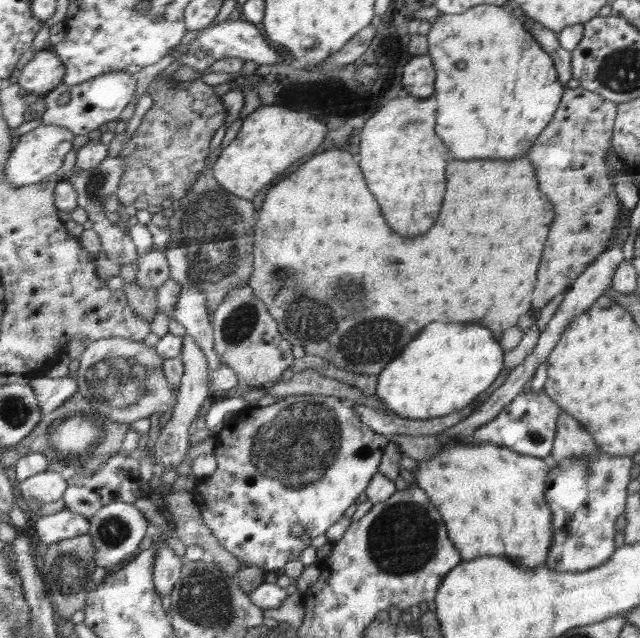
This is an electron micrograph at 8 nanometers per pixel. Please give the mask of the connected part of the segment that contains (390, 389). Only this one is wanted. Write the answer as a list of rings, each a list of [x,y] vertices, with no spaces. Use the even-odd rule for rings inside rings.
[[[433,323],[433,325],[429,325],[429,329],[425,329],[425,333],[421,333],[421,337],[413,339],[413,345],[409,345],[409,349],[405,349],[405,353],[401,357],[397,357],[397,361],[393,361],[393,365],[391,363],[387,364],[383,371],[378,373],[375,395],[389,412],[396,413],[402,418],[429,420],[434,417],[448,416],[450,413],[459,412],[460,409],[467,408],[475,397],[491,387],[495,379],[499,377],[501,369],[503,369],[503,347],[493,339],[493,333],[487,327],[483,327],[483,325],[469,325],[469,323],[449,323],[449,325],[447,323]]]

